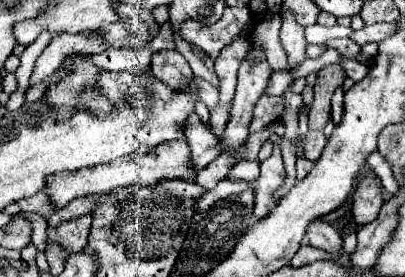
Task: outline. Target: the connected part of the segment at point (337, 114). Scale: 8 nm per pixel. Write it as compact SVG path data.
M337 87L337 91L333 93L333 111L331 111L331 117L333 117L333 123L339 125L341 121L341 115L343 115L343 87Z

